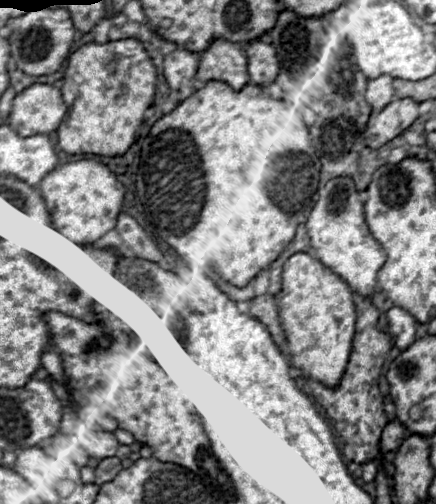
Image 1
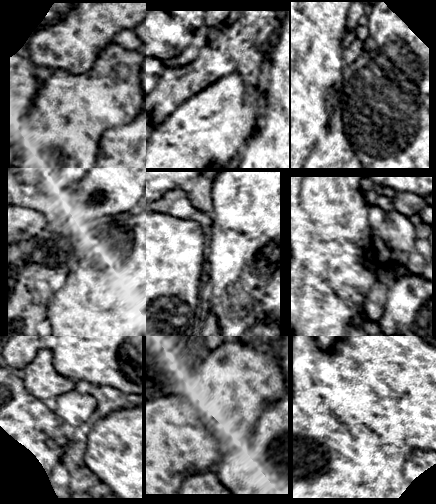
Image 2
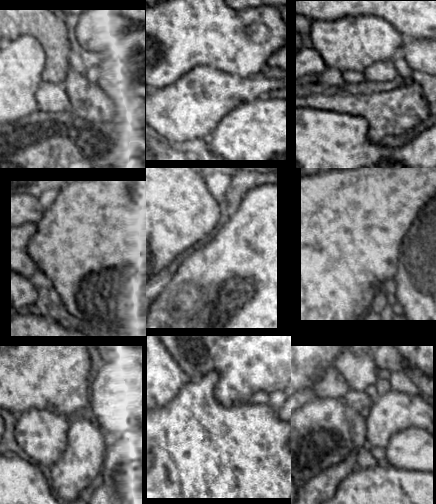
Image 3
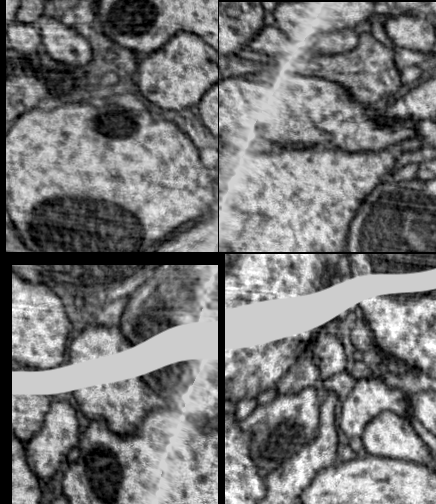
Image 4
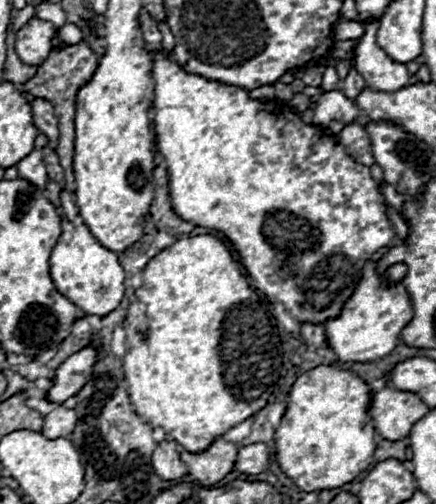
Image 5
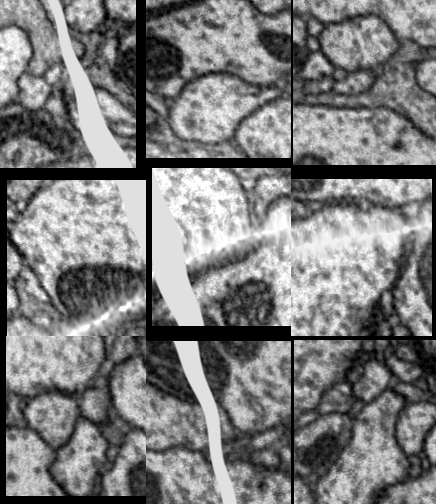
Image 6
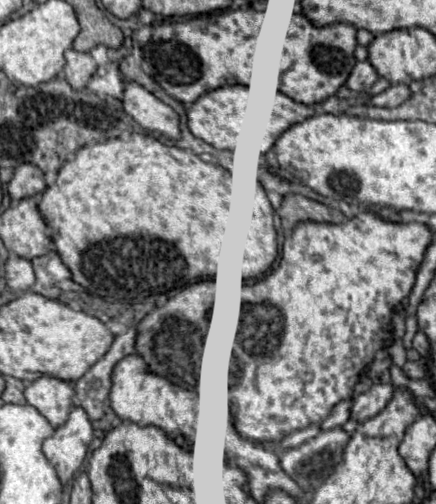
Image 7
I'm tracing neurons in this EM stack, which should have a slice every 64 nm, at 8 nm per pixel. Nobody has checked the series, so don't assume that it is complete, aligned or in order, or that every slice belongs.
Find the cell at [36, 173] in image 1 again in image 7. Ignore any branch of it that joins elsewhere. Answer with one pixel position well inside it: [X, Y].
[66, 450]

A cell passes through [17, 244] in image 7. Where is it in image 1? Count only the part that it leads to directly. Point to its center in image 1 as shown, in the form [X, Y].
[220, 61]

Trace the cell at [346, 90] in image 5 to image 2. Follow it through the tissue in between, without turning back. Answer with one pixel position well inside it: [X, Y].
[416, 263]

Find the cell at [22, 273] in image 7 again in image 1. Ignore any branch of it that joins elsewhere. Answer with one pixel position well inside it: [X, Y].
[180, 67]

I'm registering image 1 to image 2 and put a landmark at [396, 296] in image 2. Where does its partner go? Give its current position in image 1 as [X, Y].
[48, 408]

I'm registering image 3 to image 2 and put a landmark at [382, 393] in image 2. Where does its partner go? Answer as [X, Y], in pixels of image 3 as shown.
[225, 457]

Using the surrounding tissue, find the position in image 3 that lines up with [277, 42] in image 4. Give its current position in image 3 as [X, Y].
[317, 63]

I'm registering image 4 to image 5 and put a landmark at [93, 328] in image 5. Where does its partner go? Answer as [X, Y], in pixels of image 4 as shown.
[126, 73]

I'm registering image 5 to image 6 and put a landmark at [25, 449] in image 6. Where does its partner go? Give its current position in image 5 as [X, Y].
[430, 434]

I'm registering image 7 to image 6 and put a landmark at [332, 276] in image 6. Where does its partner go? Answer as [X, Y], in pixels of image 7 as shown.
[356, 283]

